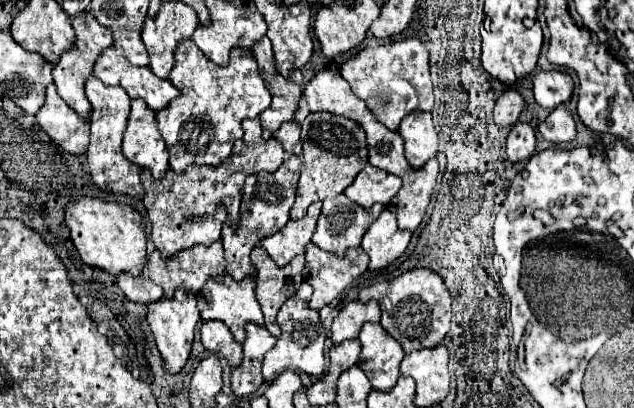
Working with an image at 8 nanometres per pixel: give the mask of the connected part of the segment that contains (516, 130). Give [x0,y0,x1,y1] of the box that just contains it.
[506,123,536,163]

